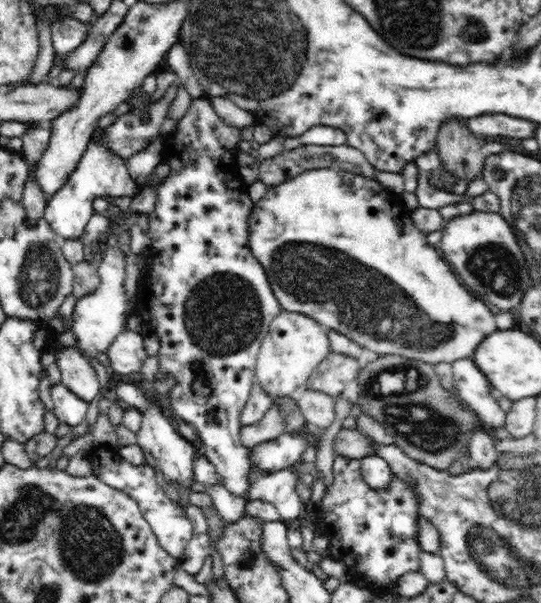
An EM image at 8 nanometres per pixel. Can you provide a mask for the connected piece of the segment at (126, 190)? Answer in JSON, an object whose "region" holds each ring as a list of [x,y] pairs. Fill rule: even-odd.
{"region":[[[97,128],[94,132],[88,149],[84,151],[84,155],[76,169],[69,175],[66,183],[49,198],[43,218],[56,232],[56,236],[61,241],[65,239],[80,238],[84,228],[88,225],[88,221],[95,214],[93,209],[93,201],[96,197],[122,197],[132,196],[140,190],[130,177],[125,160],[112,151],[109,151],[103,143],[104,129]]]}

